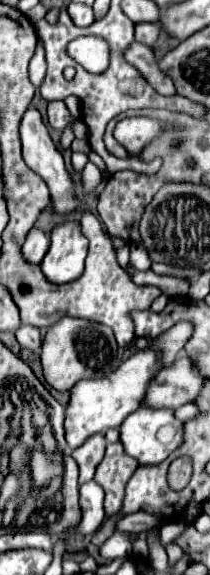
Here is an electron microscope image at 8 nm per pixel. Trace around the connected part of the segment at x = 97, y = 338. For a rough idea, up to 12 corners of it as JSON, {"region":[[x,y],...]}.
{"region":[[63,317],[41,345],[45,381],[69,391],[119,367],[111,327]]}

